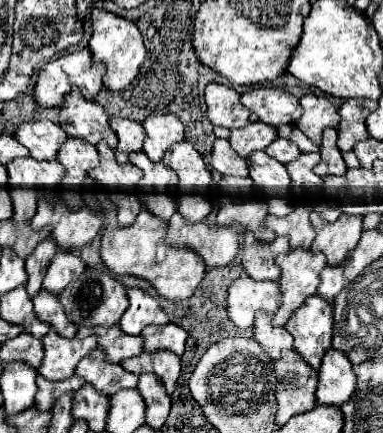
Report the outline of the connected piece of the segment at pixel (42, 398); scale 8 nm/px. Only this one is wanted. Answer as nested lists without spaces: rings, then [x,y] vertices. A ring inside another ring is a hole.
[[[37,375],[37,395],[35,395],[35,405],[45,411],[51,409],[53,403],[57,401],[59,395],[63,395],[65,391],[77,391],[83,385],[81,377],[69,377],[67,381],[43,381],[43,377]]]

